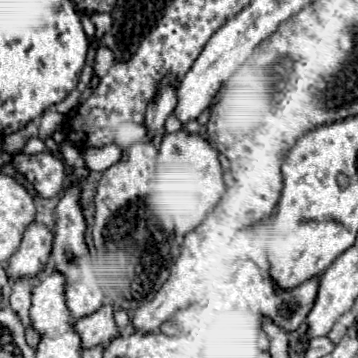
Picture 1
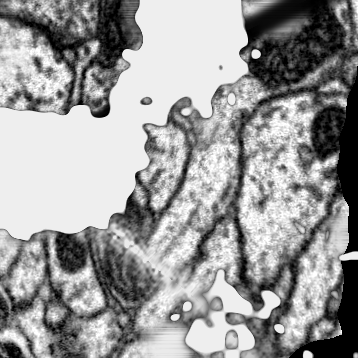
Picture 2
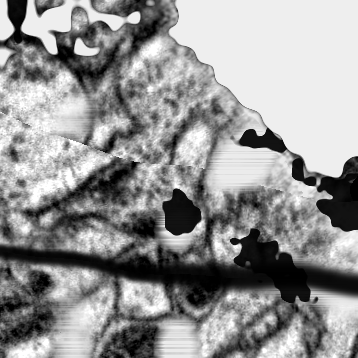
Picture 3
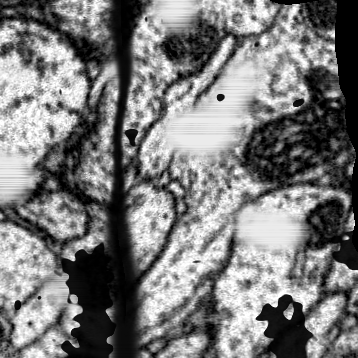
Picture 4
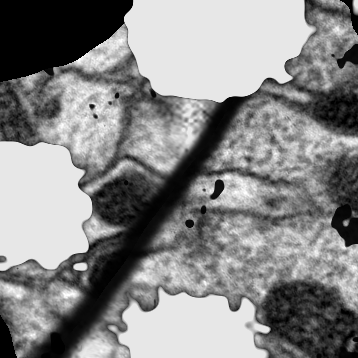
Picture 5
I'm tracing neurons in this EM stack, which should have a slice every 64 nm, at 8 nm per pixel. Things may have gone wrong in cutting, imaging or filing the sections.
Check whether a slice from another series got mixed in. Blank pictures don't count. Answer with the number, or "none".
none

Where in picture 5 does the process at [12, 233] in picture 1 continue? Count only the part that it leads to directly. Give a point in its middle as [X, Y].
[81, 119]

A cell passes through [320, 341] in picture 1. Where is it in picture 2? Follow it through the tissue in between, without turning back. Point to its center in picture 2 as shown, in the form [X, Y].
[322, 329]

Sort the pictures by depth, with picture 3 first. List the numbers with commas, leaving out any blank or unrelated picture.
3, 5, 4, 2, 1

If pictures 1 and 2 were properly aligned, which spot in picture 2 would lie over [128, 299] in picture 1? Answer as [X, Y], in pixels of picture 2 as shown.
[132, 294]

